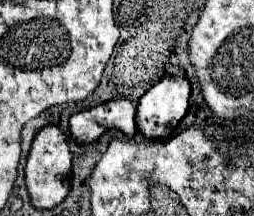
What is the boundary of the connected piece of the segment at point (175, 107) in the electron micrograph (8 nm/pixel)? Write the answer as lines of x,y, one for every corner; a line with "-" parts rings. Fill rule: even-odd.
161,78
139,98
137,130
149,140
169,136
189,110
189,94
191,86
185,78

